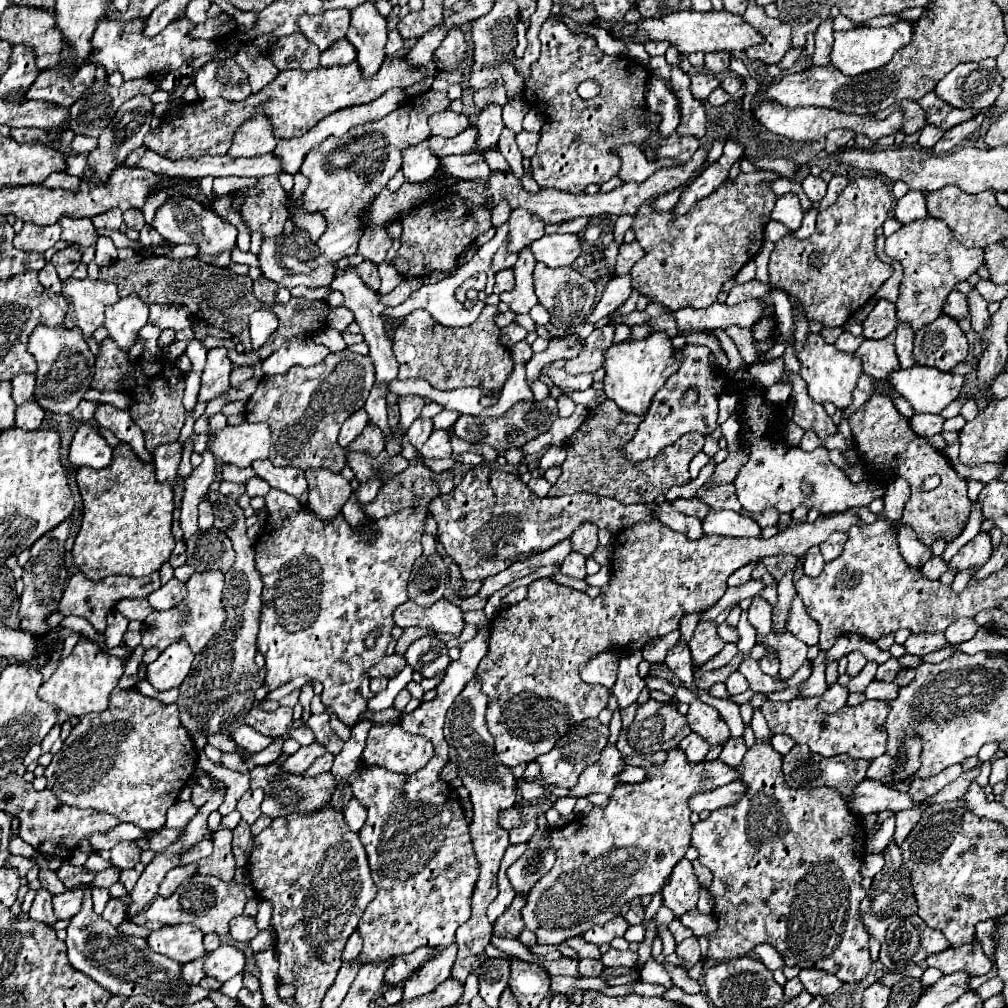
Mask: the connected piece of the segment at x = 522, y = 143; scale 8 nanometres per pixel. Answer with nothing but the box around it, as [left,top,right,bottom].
[517,132,539,158]

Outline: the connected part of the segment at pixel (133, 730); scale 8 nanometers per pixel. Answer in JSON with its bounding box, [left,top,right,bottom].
[45,688,197,830]

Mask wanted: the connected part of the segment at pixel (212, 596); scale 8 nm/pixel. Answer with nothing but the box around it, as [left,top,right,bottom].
[141,570,225,654]

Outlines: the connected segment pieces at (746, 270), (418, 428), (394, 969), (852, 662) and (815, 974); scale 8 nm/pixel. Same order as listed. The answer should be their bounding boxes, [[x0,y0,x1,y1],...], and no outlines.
[[736,260,756,284],[407,420,431,450],[385,948,437,986],[847,652,867,676],[799,970,843,996]]

